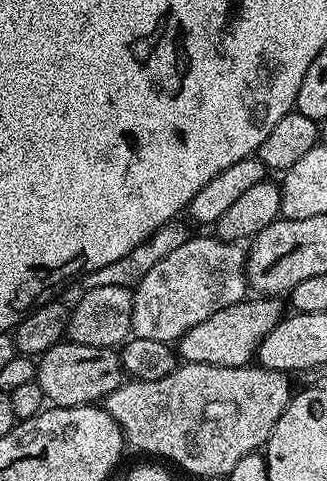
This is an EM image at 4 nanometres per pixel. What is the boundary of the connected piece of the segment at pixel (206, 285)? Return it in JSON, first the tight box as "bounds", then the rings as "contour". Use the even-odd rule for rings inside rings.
{"bounds":[133,236,247,343],"contour":[[[191,236],[156,263],[133,290],[133,336],[174,343],[216,311],[247,300],[246,255],[243,246],[241,249],[230,241]]]}

